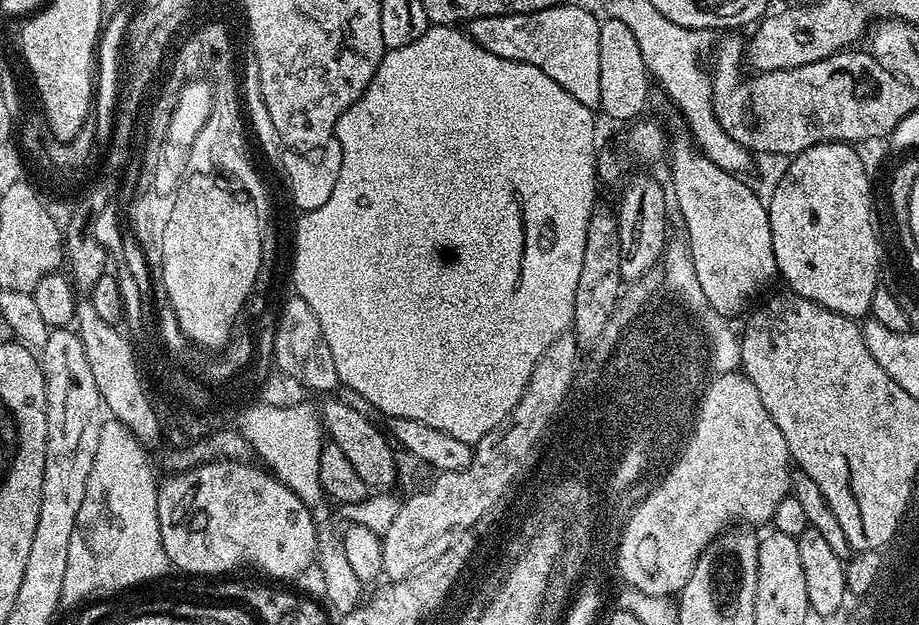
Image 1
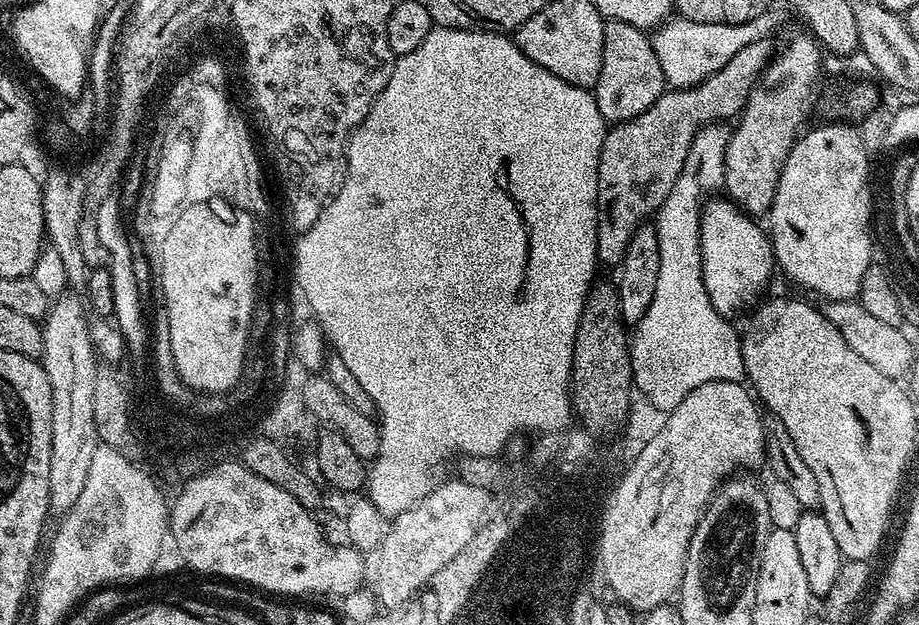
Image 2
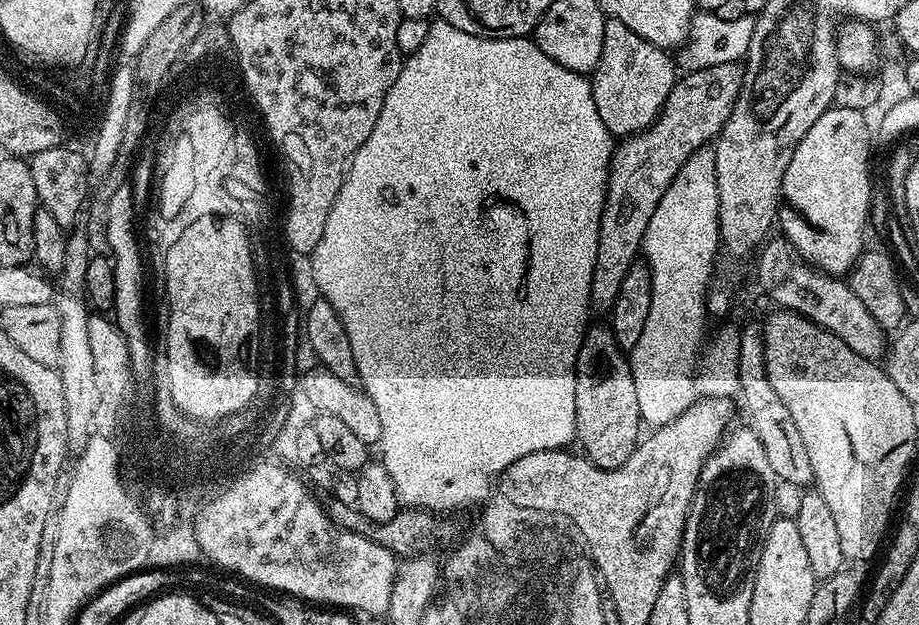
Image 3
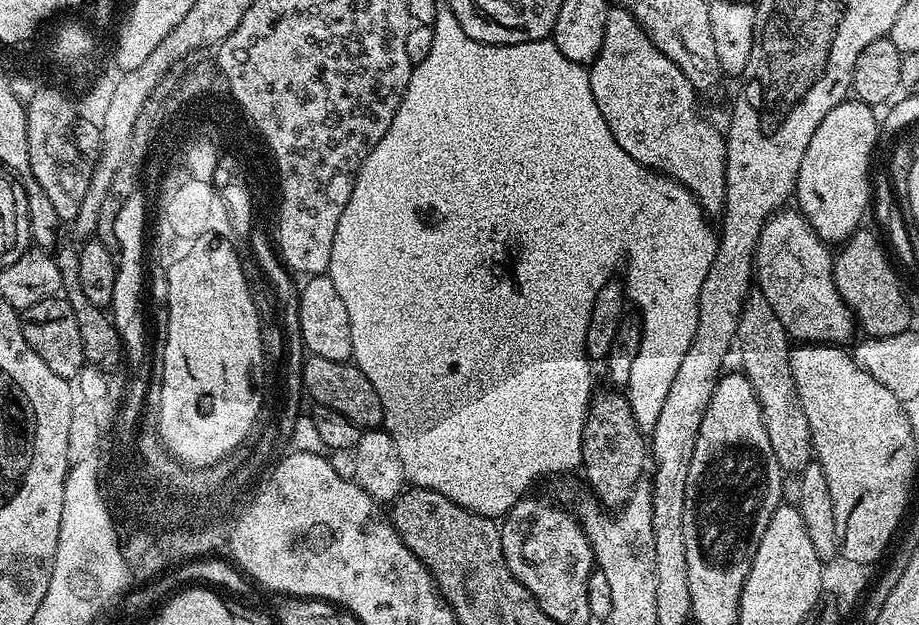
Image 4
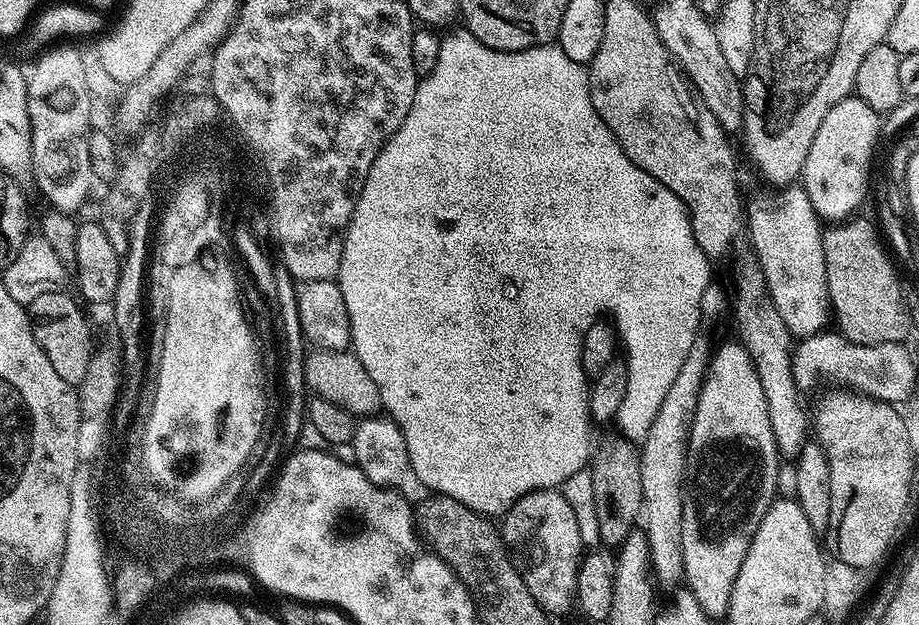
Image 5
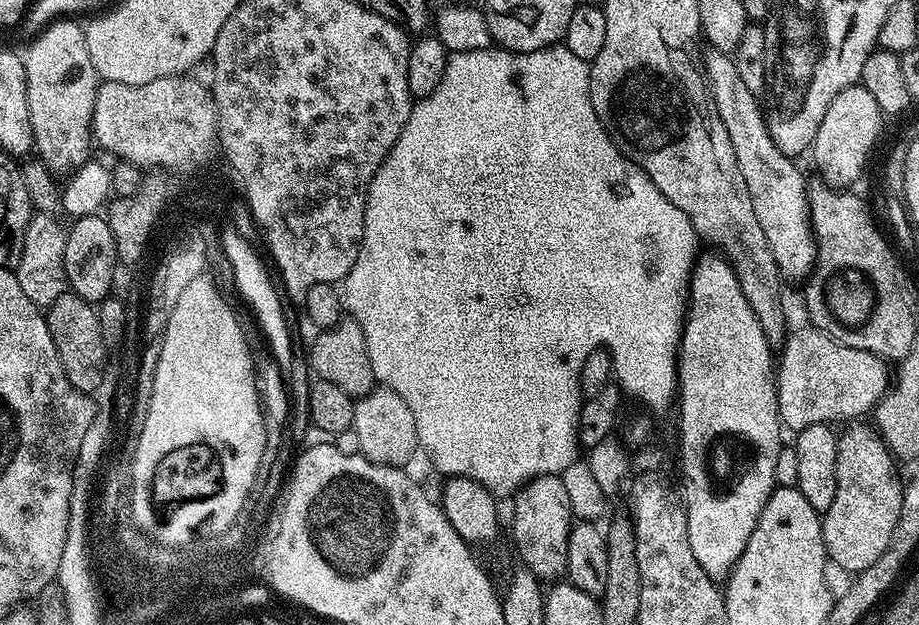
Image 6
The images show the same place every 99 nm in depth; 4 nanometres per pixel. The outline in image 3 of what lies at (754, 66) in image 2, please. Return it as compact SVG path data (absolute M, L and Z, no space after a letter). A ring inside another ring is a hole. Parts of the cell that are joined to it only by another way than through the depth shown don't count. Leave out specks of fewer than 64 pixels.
M739 63L697 68L687 75L685 80L677 79L649 128L623 137L611 149L608 192L603 196L598 254L592 271L591 307L593 304L596 308L611 309L618 290L622 290L626 270L641 255L644 231L650 226L650 218L654 218L654 210L658 210L658 202L662 202L662 194L670 190L674 178L696 149L711 145L720 135L746 83L745 69Z

